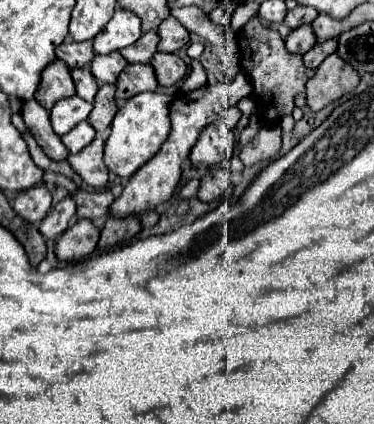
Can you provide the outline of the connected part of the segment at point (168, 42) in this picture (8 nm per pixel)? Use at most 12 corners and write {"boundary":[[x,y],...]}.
{"boundary":[[173,16],[159,24],[159,52],[177,52],[189,42],[187,28]]}

